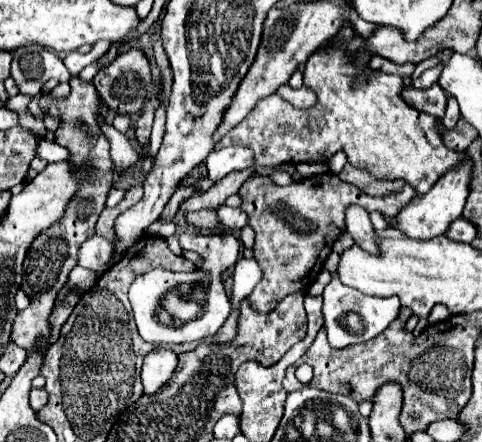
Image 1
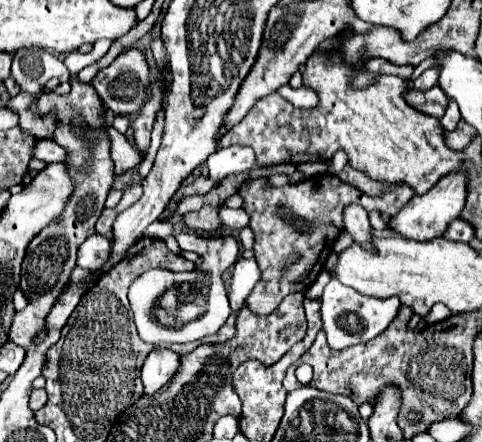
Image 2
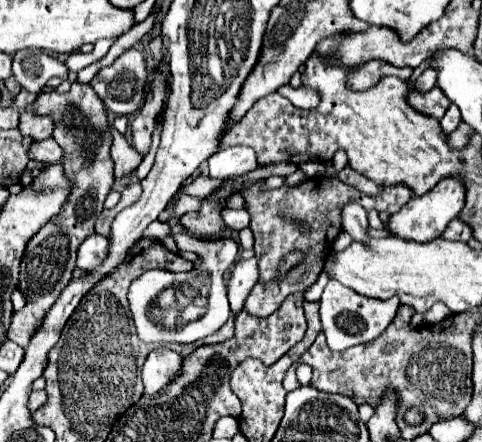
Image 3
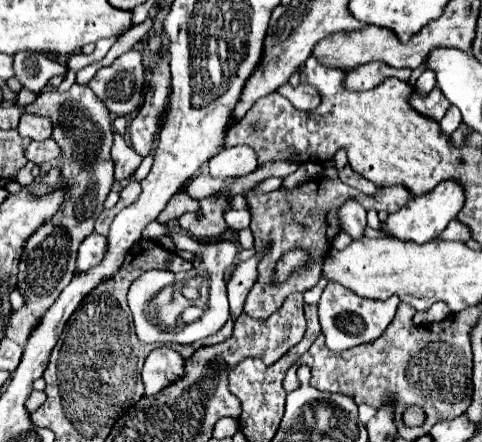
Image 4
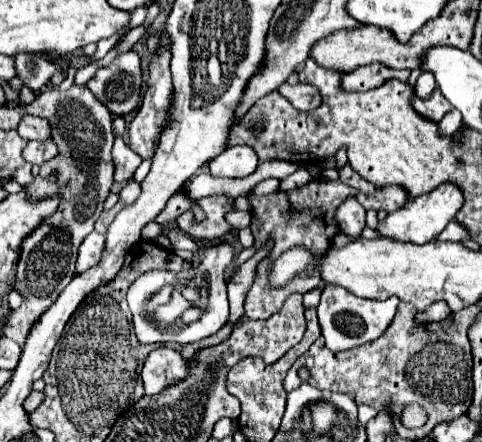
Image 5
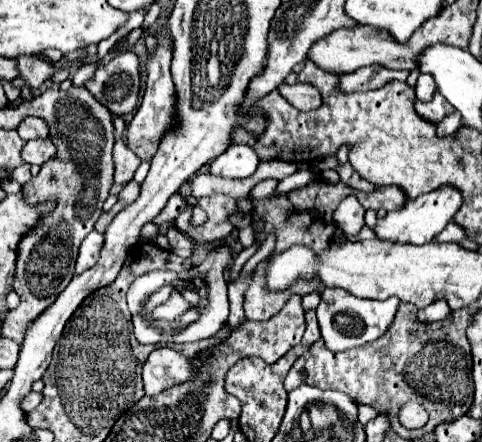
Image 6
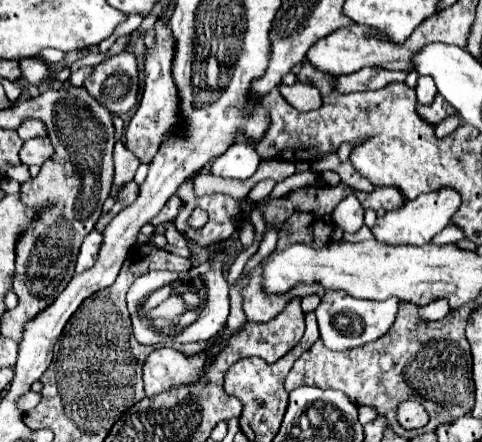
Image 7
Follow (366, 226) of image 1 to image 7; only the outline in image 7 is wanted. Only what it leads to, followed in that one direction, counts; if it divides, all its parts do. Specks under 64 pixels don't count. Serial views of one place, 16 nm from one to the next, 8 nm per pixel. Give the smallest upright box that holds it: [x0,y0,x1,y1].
[332,196,364,234]

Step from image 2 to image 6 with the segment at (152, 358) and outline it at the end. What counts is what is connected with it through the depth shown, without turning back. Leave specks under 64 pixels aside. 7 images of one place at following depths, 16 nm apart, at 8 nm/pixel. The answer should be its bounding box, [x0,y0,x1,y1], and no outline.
[142,348,192,396]

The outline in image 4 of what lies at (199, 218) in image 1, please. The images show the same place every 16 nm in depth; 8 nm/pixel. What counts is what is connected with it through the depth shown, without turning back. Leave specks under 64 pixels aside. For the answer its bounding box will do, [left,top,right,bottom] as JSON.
[180,198,228,240]

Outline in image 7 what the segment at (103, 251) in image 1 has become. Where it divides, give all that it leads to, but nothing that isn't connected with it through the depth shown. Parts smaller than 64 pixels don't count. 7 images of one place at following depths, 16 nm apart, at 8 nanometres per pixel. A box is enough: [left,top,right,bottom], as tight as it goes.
[76,232,104,274]

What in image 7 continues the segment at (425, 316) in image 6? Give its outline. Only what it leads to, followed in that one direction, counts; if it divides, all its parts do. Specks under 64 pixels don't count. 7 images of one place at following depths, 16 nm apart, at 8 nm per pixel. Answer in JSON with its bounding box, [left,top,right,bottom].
[419,299,449,321]

